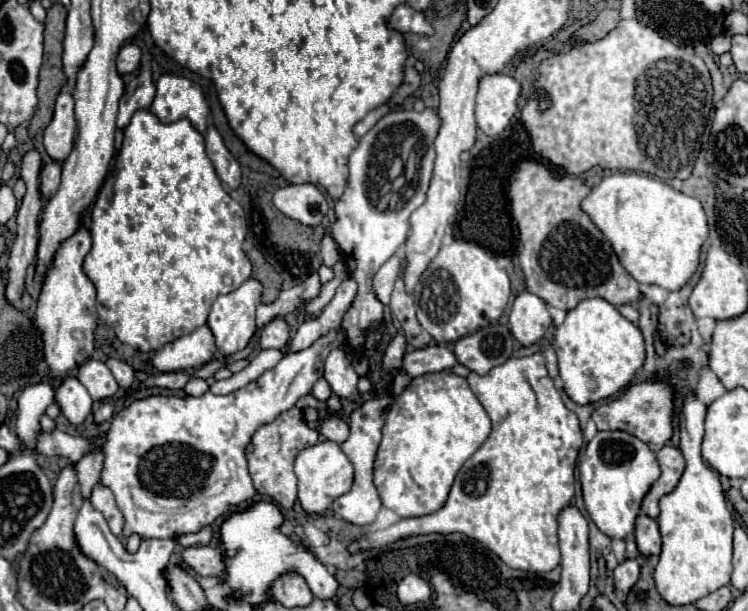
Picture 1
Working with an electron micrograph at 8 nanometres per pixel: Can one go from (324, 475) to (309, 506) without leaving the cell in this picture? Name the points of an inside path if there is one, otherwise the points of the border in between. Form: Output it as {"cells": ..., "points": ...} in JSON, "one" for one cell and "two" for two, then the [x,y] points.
{"cells":"one","points":[[313,506]]}

